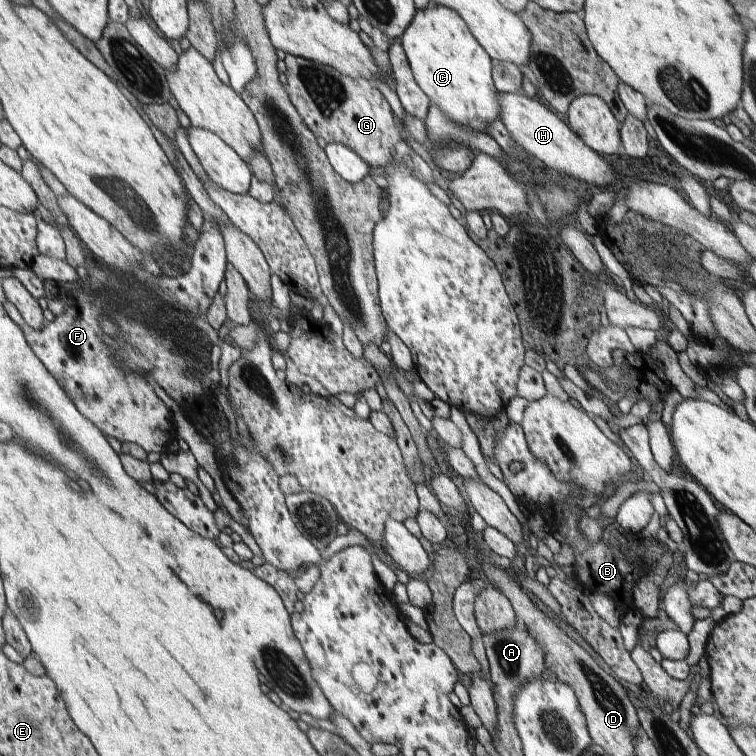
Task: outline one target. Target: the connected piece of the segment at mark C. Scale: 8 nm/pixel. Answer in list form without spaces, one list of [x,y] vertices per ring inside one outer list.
[[[431,2],[426,8],[417,10],[408,28],[402,33],[400,42],[420,88],[428,95],[431,104],[438,106],[454,122],[484,133],[486,132],[486,124],[492,122],[494,118],[499,118],[500,92],[494,86],[493,58],[479,43],[467,22],[460,16],[459,12],[456,12],[456,9]]]

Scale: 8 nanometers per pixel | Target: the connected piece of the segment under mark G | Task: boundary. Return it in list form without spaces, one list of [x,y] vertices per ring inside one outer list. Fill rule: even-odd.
[[[287,54],[284,61],[287,71],[283,75],[290,99],[298,109],[300,116],[303,117],[304,124],[318,138],[322,138],[327,144],[336,143],[352,149],[363,157],[370,167],[385,167],[393,162],[394,148],[402,140],[402,136],[398,132],[398,124],[394,120],[392,108],[378,87],[374,88],[370,82],[366,82],[366,79],[346,76],[327,64],[311,61],[304,57]]]

